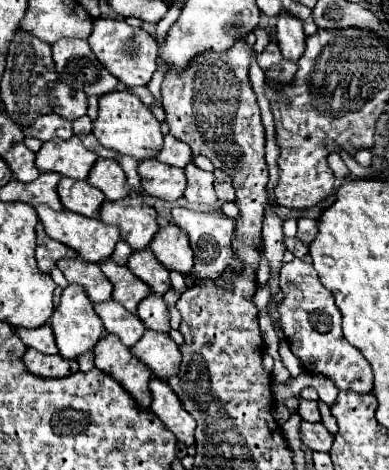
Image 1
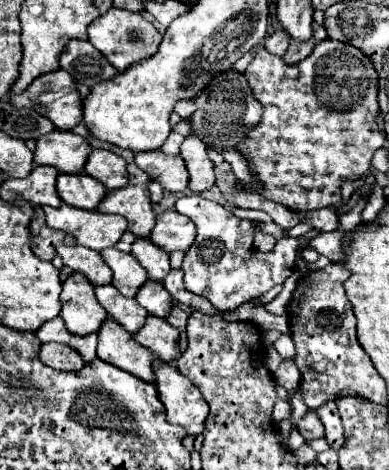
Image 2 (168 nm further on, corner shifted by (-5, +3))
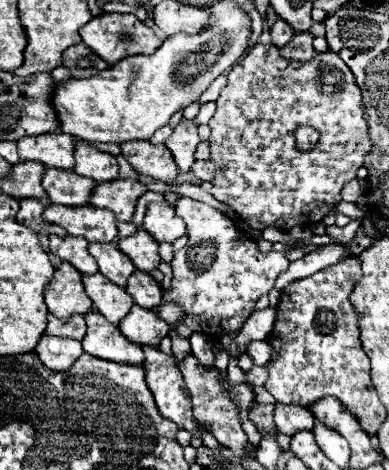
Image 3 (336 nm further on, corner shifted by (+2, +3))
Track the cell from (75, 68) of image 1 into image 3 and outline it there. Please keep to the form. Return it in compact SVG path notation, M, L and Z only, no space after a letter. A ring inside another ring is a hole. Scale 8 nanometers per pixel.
M74 45L68 47L64 51L62 57L62 65L70 71L72 79L84 79L84 77L92 77L98 71L106 69L108 63L104 59L100 59L96 53L92 53L92 49L88 49L86 45Z

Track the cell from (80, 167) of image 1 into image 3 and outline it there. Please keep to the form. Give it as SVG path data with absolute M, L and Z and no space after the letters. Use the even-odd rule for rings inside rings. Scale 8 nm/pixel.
M52 131L48 135L28 135L16 141L20 161L40 161L46 167L72 169L76 141L68 133Z

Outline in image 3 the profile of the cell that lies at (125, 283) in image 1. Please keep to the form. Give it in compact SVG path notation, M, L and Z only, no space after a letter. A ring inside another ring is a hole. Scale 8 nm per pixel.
M92 243L90 247L90 255L98 261L100 273L110 279L112 283L116 283L118 287L124 287L128 277L136 271L134 263L118 249L118 245L112 243Z

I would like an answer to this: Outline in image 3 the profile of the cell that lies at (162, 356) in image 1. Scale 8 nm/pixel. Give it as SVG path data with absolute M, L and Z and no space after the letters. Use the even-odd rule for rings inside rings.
M134 305L132 311L120 321L120 331L126 339L138 345L150 345L158 347L160 341L168 335L168 323L158 317L156 311L140 309L140 305Z

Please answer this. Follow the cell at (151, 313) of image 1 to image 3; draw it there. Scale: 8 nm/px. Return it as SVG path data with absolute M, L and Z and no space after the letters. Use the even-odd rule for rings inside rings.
M134 271L126 285L134 303L144 309L156 309L162 301L162 287L144 271Z

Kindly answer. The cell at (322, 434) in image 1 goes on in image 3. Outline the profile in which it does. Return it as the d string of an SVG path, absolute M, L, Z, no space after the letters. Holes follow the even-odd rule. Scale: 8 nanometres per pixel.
M276 403L274 421L278 431L284 435L296 435L298 431L312 429L314 425L314 417L310 409L300 405L282 405L282 403Z

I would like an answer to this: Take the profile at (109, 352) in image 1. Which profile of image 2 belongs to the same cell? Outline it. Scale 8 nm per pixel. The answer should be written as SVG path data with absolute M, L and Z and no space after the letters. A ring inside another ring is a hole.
M107 317L107 321L99 327L97 357L127 373L133 373L135 377L143 377L143 381L153 383L153 353L139 345L133 335L111 317Z

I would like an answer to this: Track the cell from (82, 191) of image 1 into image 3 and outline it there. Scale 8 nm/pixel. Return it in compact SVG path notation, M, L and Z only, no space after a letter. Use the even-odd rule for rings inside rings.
M46 169L42 179L42 187L46 189L50 201L70 207L86 205L94 191L94 185L96 183L92 179L64 169Z

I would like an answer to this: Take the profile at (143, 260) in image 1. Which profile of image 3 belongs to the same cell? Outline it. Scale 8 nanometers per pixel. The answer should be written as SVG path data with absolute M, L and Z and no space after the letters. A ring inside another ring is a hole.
M138 227L138 231L134 235L120 239L118 247L132 259L136 269L140 269L144 273L150 273L150 271L158 269L158 265L160 265L158 243L142 227Z

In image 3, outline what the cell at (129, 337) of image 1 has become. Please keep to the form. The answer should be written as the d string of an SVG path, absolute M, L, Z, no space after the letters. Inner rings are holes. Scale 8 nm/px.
M102 273L84 275L82 281L88 297L94 303L94 309L100 311L110 323L118 325L130 313L134 305L132 297L128 297L122 287L112 285L112 281L108 281Z

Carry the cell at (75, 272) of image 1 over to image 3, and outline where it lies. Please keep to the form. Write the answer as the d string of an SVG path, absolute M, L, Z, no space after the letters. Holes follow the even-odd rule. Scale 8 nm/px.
M50 235L50 251L68 261L70 265L74 265L82 275L94 275L98 273L98 265L96 259L90 257L88 253L88 241L84 241L84 237L58 237L58 235Z

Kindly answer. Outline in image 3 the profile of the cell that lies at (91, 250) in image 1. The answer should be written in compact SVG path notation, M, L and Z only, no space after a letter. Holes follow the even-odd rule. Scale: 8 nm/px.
M50 203L44 209L44 221L64 227L70 235L82 235L90 243L110 243L118 235L114 213L92 205L66 207Z

